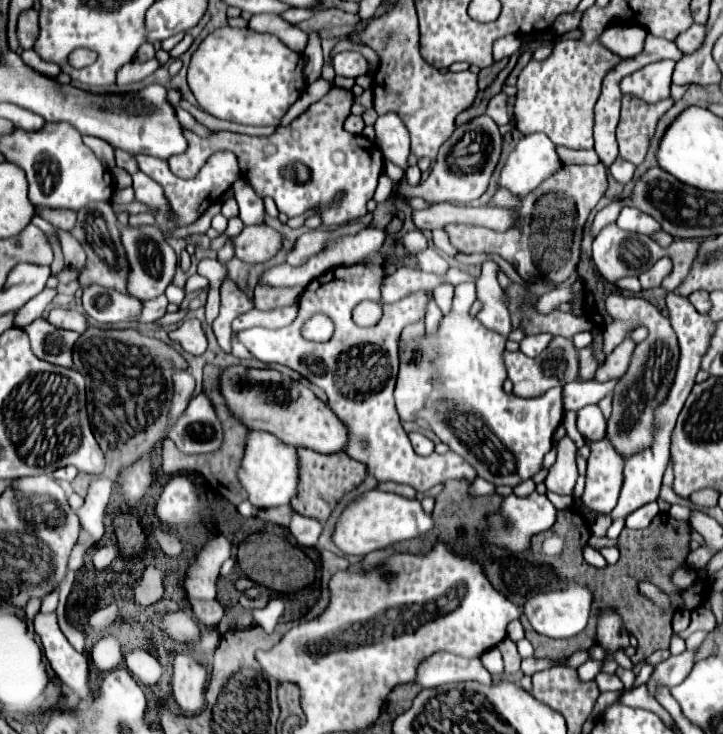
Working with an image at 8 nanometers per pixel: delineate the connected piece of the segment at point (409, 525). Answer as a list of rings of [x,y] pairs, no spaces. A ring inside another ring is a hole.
[[[366,491],[338,517],[338,523],[332,533],[332,543],[346,555],[368,555],[376,549],[384,549],[392,543],[406,541],[412,537],[418,537],[432,529],[432,517],[424,513],[420,501],[416,499],[404,499],[396,493],[384,493],[384,491]]]

